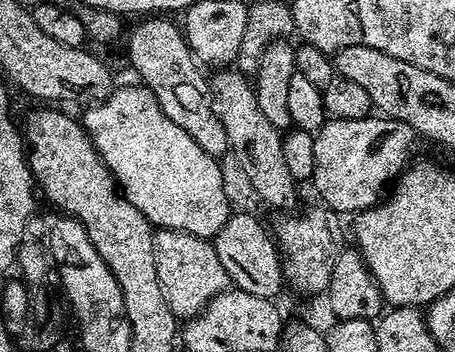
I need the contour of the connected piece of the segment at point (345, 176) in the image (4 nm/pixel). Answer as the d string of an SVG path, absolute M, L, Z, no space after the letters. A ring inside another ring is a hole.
M376 114L353 120L325 119L319 132L315 133L315 138L314 174L310 184L311 187L316 187L317 194L324 199L321 201L338 214L345 214L344 212L359 214L379 204L389 185L409 167L408 159L412 156L412 147L418 143L418 137L413 128L399 124L397 120L381 118Z

